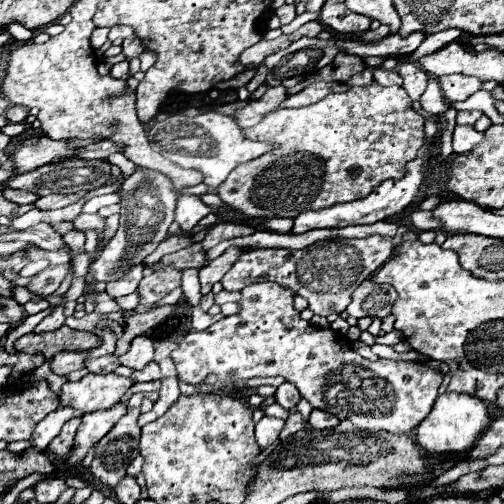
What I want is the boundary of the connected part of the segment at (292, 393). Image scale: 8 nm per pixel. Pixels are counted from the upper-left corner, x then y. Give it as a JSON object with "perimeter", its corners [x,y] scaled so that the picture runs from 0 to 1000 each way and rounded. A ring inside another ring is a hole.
{"perimeter":[[[563,758],[560,766],[552,766],[548,774],[548,798],[567,810],[567,813],[579,813],[595,794],[595,778],[587,778],[587,766],[583,762],[571,762]]]}

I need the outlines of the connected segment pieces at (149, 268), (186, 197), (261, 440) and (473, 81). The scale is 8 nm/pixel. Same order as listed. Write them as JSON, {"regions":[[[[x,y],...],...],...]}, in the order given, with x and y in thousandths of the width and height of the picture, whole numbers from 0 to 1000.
{"regions":[[[[286,520],[286,552],[278,556],[278,567],[270,575],[278,587],[278,603],[298,607],[321,595],[341,571],[357,567],[357,548],[361,540],[341,528],[306,532],[302,524]]],[[[357,385],[353,389],[349,440],[357,444],[361,460],[377,460],[417,421],[421,421],[421,413],[409,409],[397,397],[397,389],[385,389],[385,385]]],[[[524,825],[508,841],[508,877],[512,877],[512,885],[516,889],[532,889],[552,869],[552,861],[560,857],[560,849],[563,849],[563,833]]],[[[889,147],[865,155],[873,167],[873,179],[889,202],[917,202],[940,183],[952,179],[956,163],[940,151],[917,151],[917,147]]]]}

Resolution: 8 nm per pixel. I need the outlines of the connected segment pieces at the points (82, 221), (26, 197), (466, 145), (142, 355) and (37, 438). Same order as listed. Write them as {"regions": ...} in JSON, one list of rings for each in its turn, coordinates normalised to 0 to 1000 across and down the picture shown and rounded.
{"regions":[[[[155,425],[143,440],[155,456],[171,456],[171,452],[194,452],[194,460],[206,456],[206,433],[198,433],[194,425]]],[[[8,373],[8,389],[28,401],[28,405],[67,405],[79,389],[48,381],[48,377],[24,377],[24,373]]],[[[905,250],[897,268],[897,292],[903,306],[929,306],[956,278],[960,262],[944,262],[940,250]]],[[[270,667],[270,675],[262,675],[258,694],[238,706],[238,718],[246,726],[258,726],[266,734],[282,734],[306,706],[306,683],[294,667]]],[[[141,808],[115,810],[111,817],[99,817],[91,829],[85,829],[73,843],[63,861],[63,881],[75,885],[75,893],[87,893],[99,873],[119,857],[123,841],[141,829],[161,829],[165,817],[149,813]]]]}

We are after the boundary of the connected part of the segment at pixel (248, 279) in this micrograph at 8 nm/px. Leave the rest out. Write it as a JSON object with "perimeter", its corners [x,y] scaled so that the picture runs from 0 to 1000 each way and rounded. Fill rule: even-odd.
{"perimeter":[[[730,468],[730,472],[655,472],[623,480],[603,496],[563,496],[563,492],[508,492],[484,500],[460,536],[440,552],[440,567],[452,579],[480,579],[480,571],[508,560],[548,560],[587,587],[611,595],[611,611],[631,627],[675,623],[698,599],[702,563],[718,563],[734,552],[774,508],[778,472]]]}

